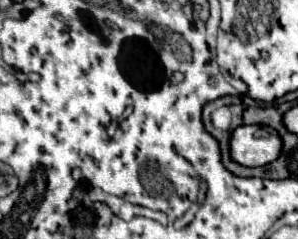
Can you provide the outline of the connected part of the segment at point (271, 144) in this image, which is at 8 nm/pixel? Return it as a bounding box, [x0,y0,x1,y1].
[231,125,281,167]

